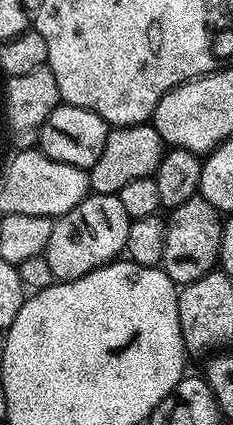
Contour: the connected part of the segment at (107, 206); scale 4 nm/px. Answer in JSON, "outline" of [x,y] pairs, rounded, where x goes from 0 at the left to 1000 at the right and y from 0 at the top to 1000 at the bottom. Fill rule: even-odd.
{"outline":[[[391,454],[326,489],[232,515],[189,619],[245,661],[322,664],[433,626],[472,624],[536,591],[562,520],[502,456]]]}

